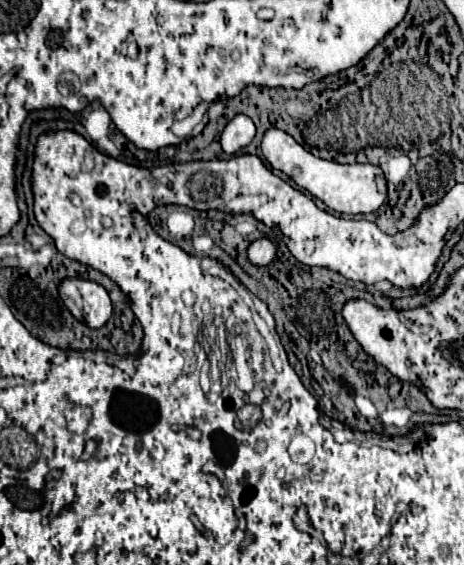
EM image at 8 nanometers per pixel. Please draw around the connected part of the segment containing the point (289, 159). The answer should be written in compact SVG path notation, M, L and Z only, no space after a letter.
M268 129L262 139L262 153L266 161L286 173L298 187L306 189L320 201L324 201L330 209L338 213L372 213L386 199L386 179L380 167L370 163L340 164L328 159L320 159L312 155L304 145L300 145L292 135L280 129Z

